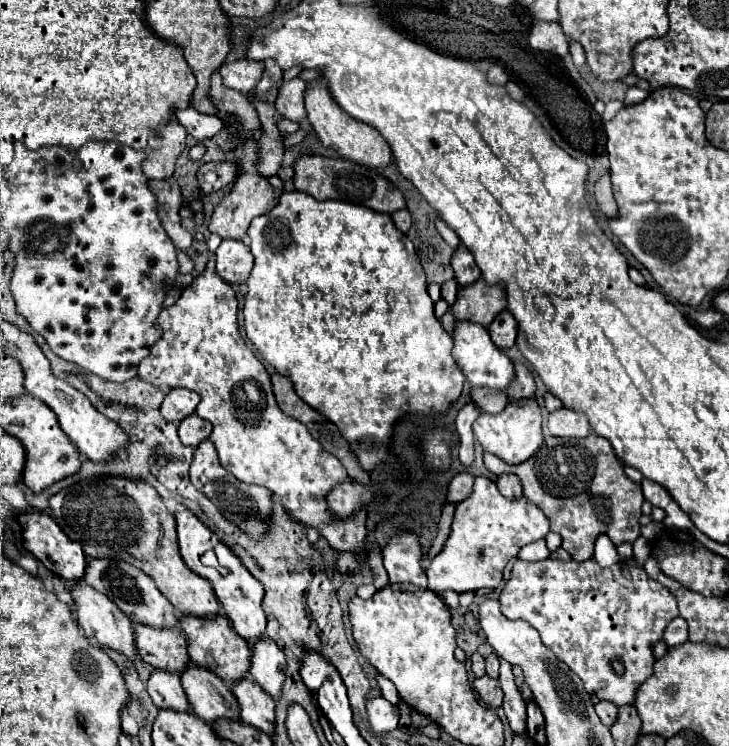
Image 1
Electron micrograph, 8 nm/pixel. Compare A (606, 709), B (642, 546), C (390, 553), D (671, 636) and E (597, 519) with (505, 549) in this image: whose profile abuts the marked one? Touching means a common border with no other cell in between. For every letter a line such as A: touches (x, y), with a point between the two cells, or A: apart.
A: apart
B: apart
C: touches (427, 577)
D: apart
E: touches (539, 509)

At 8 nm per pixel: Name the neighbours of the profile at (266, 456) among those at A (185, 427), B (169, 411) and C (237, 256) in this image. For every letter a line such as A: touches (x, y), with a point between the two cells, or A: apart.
A: touches (207, 421)
B: touches (189, 389)
C: touches (217, 272)

